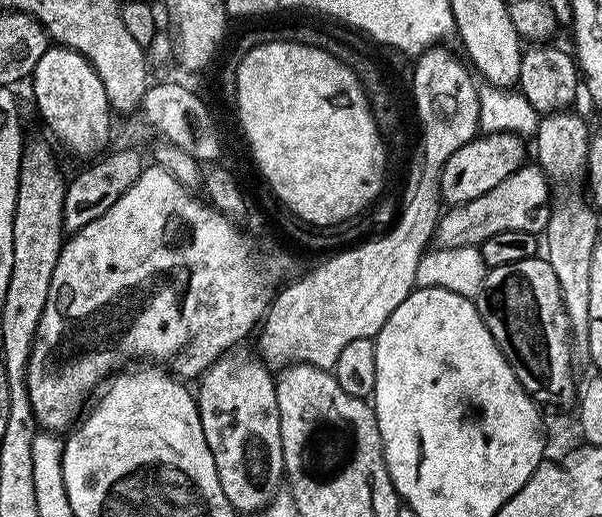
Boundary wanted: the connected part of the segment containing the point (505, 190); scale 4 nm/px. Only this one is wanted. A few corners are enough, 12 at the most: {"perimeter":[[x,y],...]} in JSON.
{"perimeter":[[524,164],[437,219],[441,248],[480,247],[498,232],[540,235],[551,183]]}

